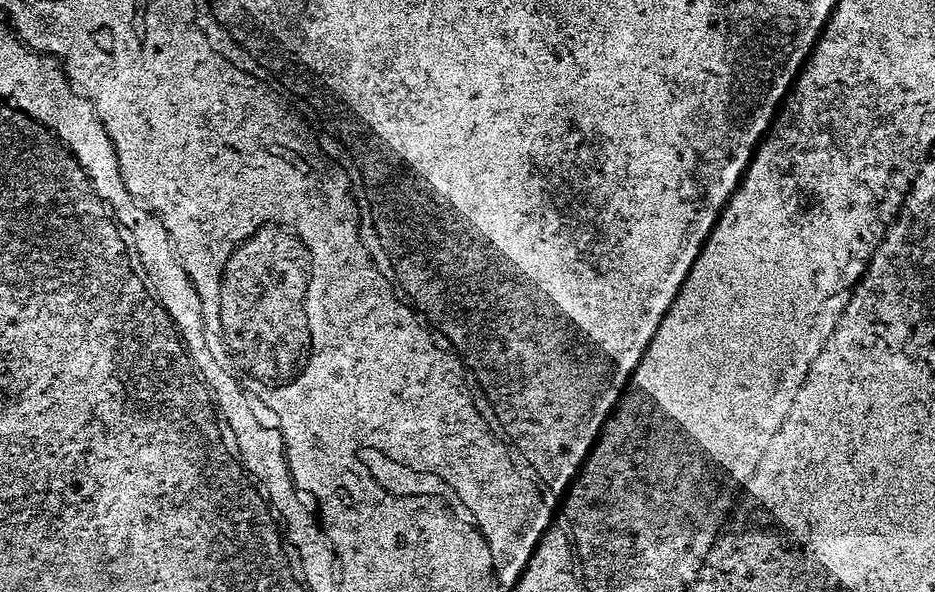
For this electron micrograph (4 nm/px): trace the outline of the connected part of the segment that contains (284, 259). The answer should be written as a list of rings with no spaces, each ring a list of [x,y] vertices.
[[[264,220],[260,228],[252,228],[250,238],[228,252],[220,274],[220,308],[214,320],[220,326],[240,324],[240,312],[300,312],[300,320],[304,320],[310,302],[304,292],[308,292],[308,280],[312,280],[311,268],[304,236],[292,224]]]

